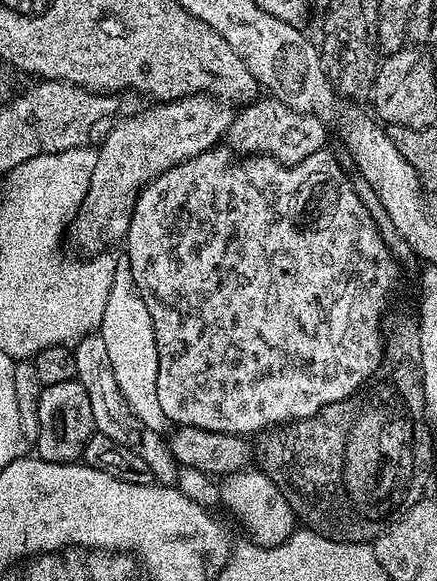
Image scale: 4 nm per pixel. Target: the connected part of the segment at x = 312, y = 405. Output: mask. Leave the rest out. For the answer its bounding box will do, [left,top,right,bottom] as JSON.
[122,147,402,435]

